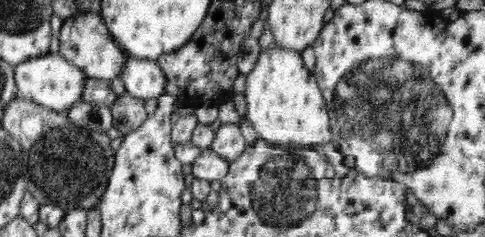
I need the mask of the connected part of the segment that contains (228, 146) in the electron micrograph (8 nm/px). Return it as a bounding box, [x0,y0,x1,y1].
[210,123,246,163]

